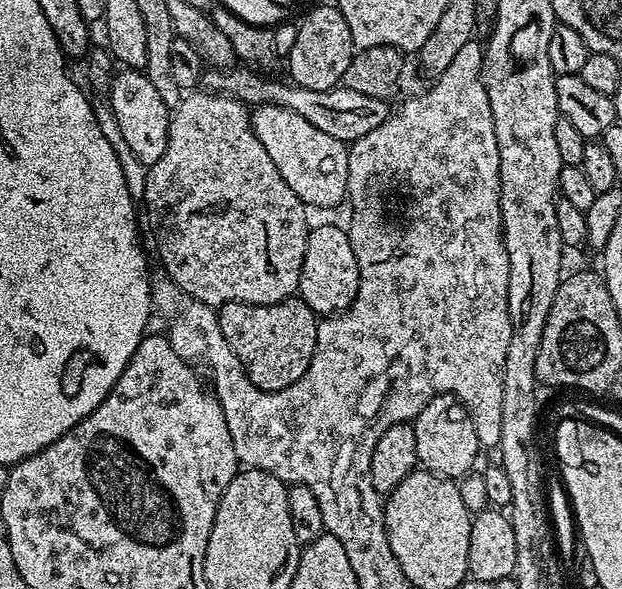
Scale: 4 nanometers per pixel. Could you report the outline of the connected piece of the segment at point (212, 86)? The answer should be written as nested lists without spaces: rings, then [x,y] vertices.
[[[233,66],[231,68],[205,67],[200,76],[199,87],[205,92],[213,92],[215,96],[233,96],[245,106],[257,106],[259,104],[277,104],[286,107],[306,118],[311,125],[318,127],[331,137],[351,142],[362,138],[362,134],[370,134],[382,122],[386,122],[390,111],[389,101],[370,98],[370,94],[358,94],[358,90],[350,90],[343,86],[337,86],[319,92],[318,90],[306,90],[302,86],[284,80],[271,80],[271,75],[261,74],[252,68],[245,66]]]

